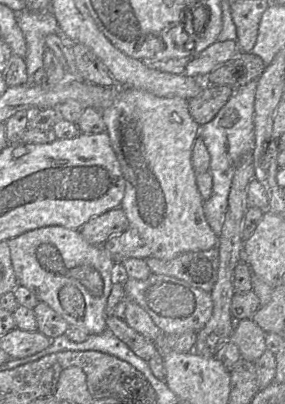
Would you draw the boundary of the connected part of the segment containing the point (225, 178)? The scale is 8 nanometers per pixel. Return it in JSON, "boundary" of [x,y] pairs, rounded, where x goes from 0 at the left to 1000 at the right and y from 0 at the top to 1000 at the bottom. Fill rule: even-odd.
{"boundary":[[[881,200],[856,213],[821,218],[796,255],[730,304],[702,309],[698,339],[716,349],[737,381],[737,418],[744,433],[744,478],[716,500],[716,527],[751,577],[768,587],[789,545],[800,488],[825,423],[863,384],[884,381],[895,364],[891,337],[891,252],[902,200]],[[804,277],[828,277],[832,290],[804,314],[775,309],[772,297]]]}

